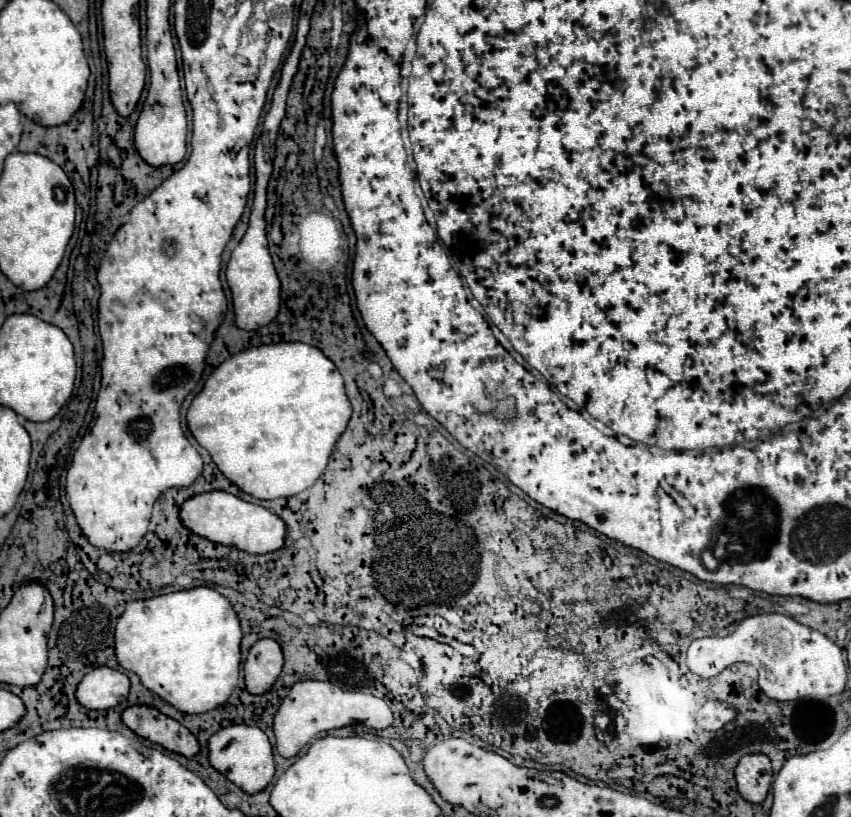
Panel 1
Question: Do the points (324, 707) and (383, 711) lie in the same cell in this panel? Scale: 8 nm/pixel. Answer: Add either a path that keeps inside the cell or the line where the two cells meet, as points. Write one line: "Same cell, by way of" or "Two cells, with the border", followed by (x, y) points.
Same cell, by way of (353, 711)

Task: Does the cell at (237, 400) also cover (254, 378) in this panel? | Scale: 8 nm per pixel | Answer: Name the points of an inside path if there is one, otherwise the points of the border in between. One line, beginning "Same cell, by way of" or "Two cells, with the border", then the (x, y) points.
Same cell, by way of (250, 394)

